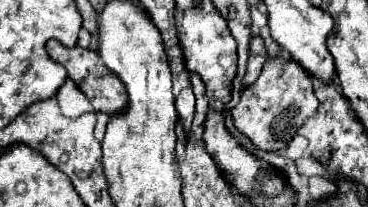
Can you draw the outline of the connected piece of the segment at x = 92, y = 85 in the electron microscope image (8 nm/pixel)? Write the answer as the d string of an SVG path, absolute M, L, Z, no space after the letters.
M50 39L46 43L46 51L48 55L58 61L66 71L68 71L68 77L82 89L82 93L90 99L94 111L104 111L108 115L114 115L116 111L122 111L128 103L128 95L124 91L124 83L120 83L120 79L108 71L108 67L104 67L100 55L92 49L82 49L80 45L74 45L74 47L66 47L62 45L60 41L56 39Z

